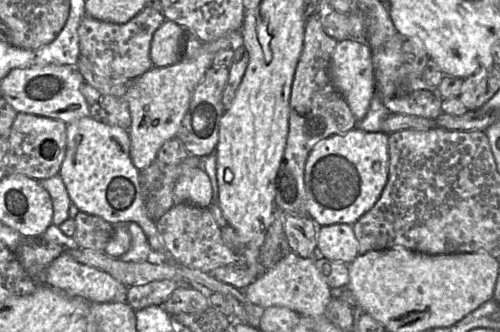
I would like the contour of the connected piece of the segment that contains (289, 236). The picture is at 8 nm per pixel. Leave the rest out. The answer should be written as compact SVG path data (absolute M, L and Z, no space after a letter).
M285 213L286 247L303 258L315 258L320 226L311 217Z

